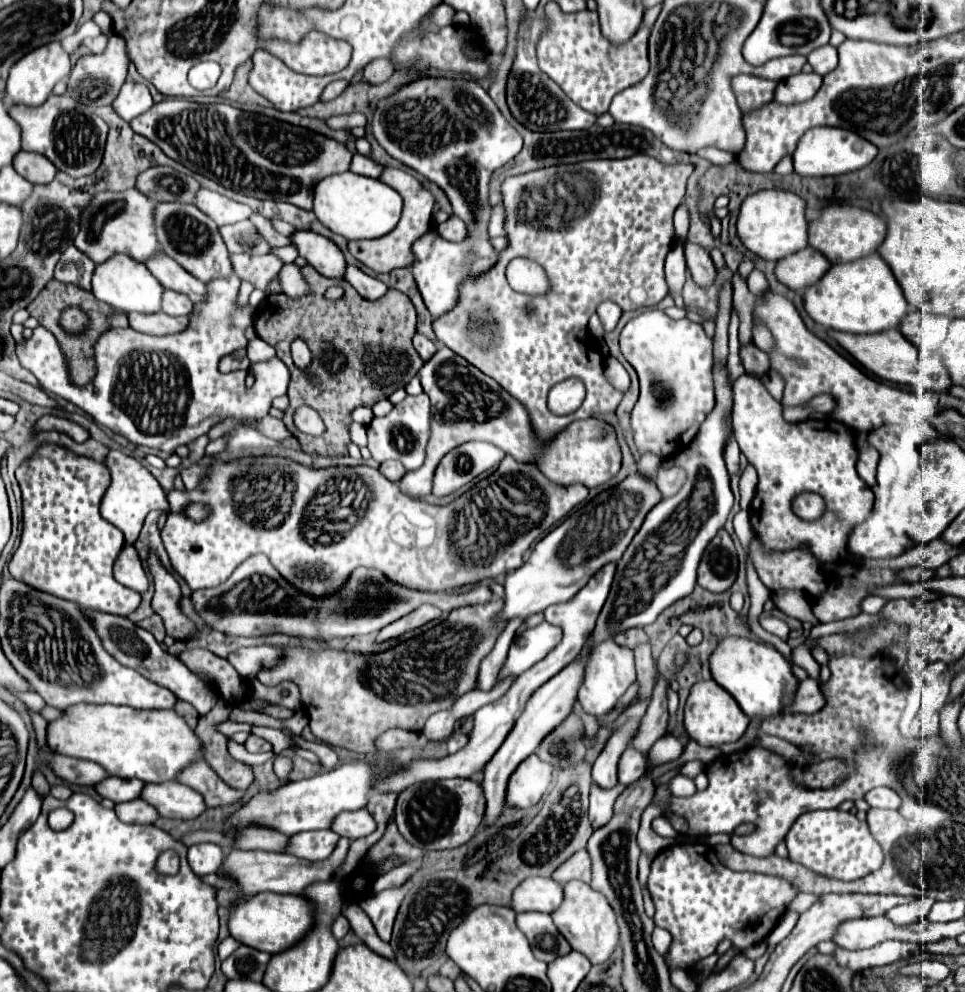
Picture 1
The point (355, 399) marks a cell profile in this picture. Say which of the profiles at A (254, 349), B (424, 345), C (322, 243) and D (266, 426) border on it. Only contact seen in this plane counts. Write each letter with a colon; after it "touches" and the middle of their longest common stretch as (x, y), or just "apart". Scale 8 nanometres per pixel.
A: touches (267, 343)
B: touches (415, 349)
C: touches (321, 274)
D: touches (286, 427)

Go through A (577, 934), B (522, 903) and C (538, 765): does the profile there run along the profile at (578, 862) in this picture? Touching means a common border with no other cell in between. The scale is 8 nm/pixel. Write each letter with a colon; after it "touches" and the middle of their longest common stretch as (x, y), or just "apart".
A: touches (576, 879)
B: touches (556, 881)
C: apart

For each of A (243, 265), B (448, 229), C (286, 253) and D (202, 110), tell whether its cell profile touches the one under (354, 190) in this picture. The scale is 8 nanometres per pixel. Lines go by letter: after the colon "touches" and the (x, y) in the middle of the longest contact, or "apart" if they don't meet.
A: apart
B: apart
C: apart
D: touches (319, 182)

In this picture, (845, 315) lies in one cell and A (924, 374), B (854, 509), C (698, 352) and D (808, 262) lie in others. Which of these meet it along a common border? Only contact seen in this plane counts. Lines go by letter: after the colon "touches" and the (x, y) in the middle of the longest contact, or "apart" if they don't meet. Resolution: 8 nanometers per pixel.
A: touches (861, 334)
B: apart
C: apart
D: touches (817, 280)

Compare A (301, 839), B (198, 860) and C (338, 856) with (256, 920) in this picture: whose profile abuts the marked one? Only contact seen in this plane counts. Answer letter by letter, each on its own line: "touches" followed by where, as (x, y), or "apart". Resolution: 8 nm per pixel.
A: apart
B: apart
C: touches (274, 892)

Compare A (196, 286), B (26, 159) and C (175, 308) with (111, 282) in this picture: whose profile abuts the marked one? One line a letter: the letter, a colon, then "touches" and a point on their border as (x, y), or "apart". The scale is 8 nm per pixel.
A: touches (154, 275)
B: apart
C: touches (161, 299)

